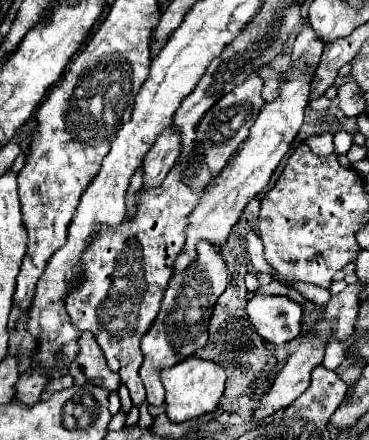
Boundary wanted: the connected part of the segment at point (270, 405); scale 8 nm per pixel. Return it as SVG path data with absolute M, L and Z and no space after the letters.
M304 338L298 350L288 358L286 366L274 378L272 388L260 400L252 420L260 422L272 416L274 412L290 406L310 386L310 372L314 370L314 366L322 362L322 358L324 358L322 346L312 338L310 340Z

